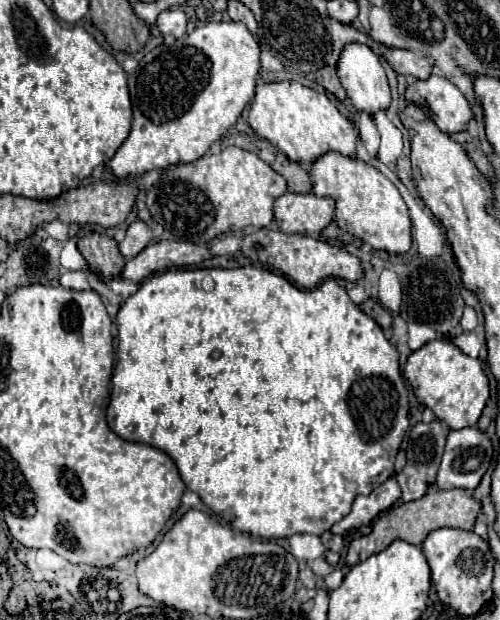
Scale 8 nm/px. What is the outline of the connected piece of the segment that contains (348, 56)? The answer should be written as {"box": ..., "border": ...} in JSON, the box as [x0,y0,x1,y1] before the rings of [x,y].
{"box":[337,42,391,114],"border":[[[359,42],[345,44],[345,48],[341,50],[341,56],[339,56],[339,62],[337,62],[337,76],[341,80],[341,86],[347,90],[349,100],[353,102],[353,106],[357,110],[375,114],[377,110],[385,110],[391,104],[385,70],[379,62],[379,56],[367,44],[359,44]]]}

